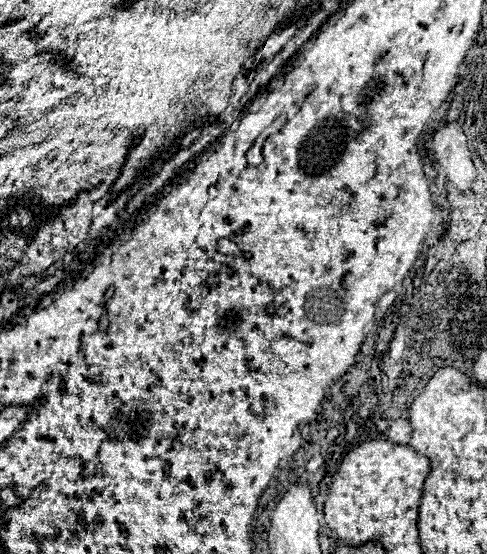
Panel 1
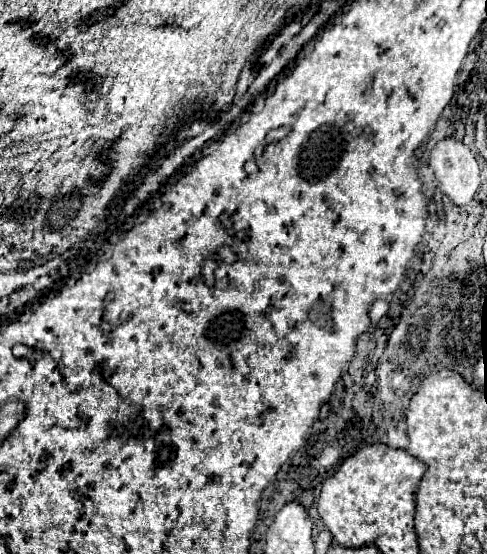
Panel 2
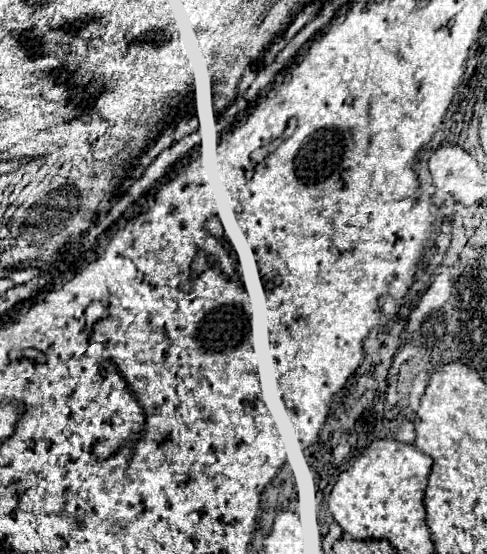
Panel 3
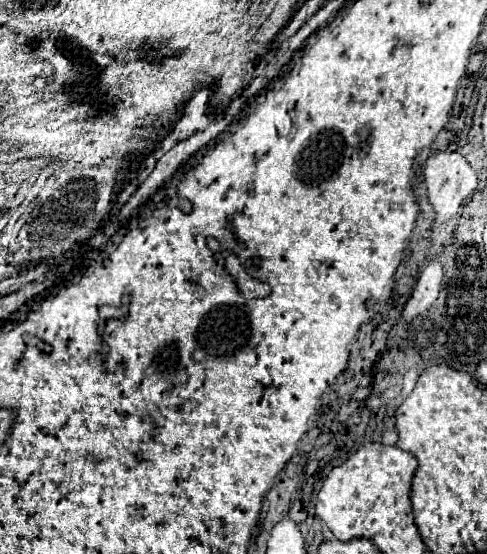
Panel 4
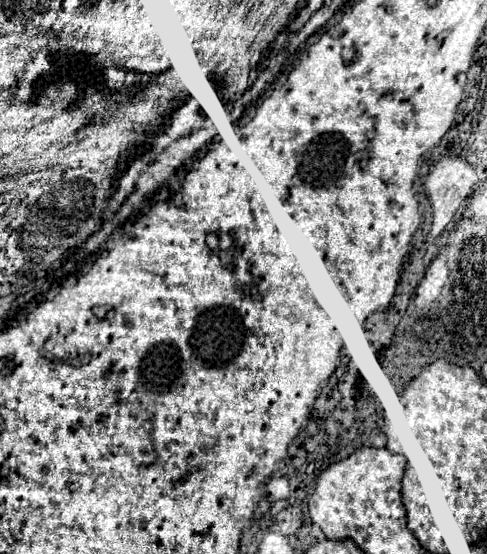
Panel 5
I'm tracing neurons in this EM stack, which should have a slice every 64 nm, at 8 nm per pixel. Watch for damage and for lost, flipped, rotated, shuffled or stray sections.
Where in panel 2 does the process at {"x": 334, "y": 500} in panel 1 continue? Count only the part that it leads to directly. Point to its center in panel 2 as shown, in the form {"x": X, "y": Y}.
{"x": 370, "y": 501}

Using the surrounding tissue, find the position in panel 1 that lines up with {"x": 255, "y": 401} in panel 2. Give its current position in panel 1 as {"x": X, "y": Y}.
{"x": 257, "y": 395}

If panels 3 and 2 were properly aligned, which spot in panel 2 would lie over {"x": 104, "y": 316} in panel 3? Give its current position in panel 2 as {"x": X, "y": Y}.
{"x": 117, "y": 312}

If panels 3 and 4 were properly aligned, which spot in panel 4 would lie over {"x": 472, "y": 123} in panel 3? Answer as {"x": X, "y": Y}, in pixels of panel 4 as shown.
{"x": 472, "y": 122}

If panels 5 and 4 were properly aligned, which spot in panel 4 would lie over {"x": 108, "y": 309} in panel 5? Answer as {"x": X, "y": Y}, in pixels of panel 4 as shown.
{"x": 113, "y": 306}

